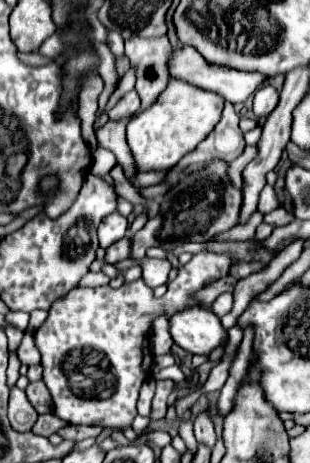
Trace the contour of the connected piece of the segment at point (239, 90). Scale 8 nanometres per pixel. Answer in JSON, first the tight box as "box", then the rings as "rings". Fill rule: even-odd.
{"box":[170,46,266,104],"rings":[[[184,46],[182,50],[176,50],[172,52],[170,56],[170,76],[174,78],[180,78],[180,80],[186,80],[198,88],[204,88],[204,90],[212,90],[212,92],[218,92],[224,100],[236,104],[236,102],[246,102],[264,82],[266,82],[266,74],[258,74],[258,72],[244,72],[244,70],[234,70],[230,66],[220,66],[220,64],[210,64],[206,62],[200,52],[192,46]]]}

